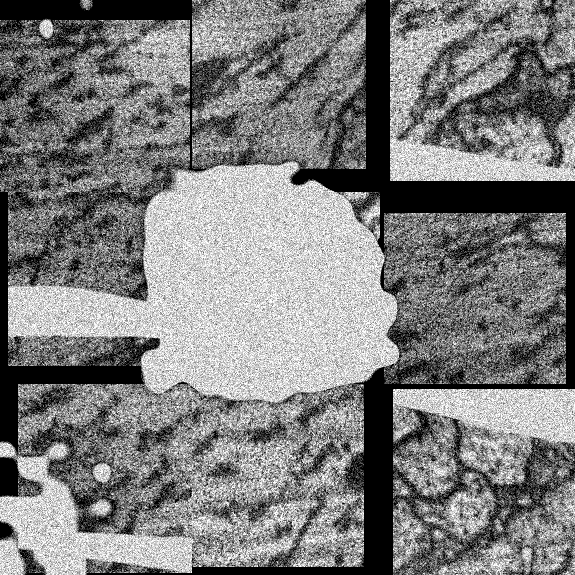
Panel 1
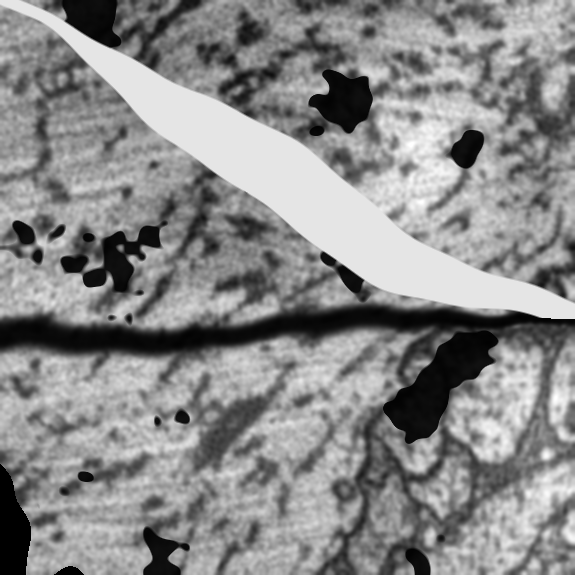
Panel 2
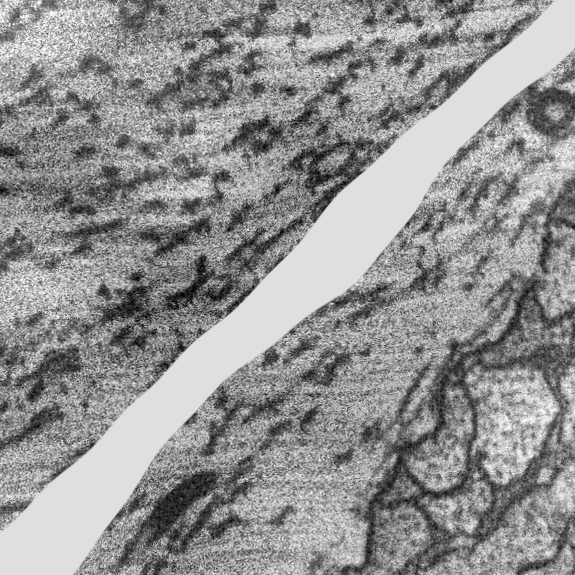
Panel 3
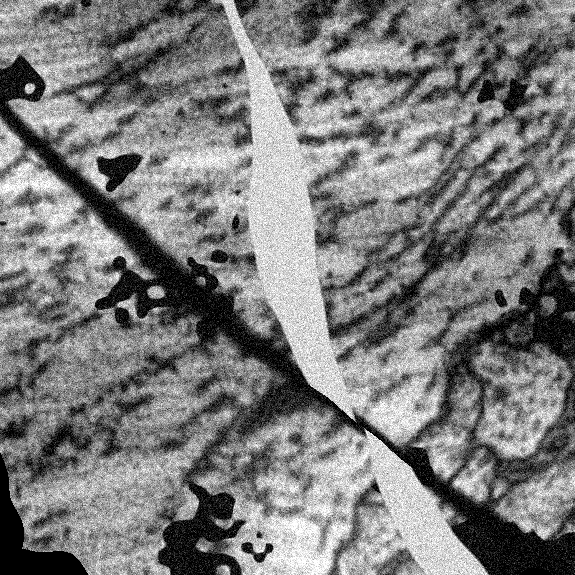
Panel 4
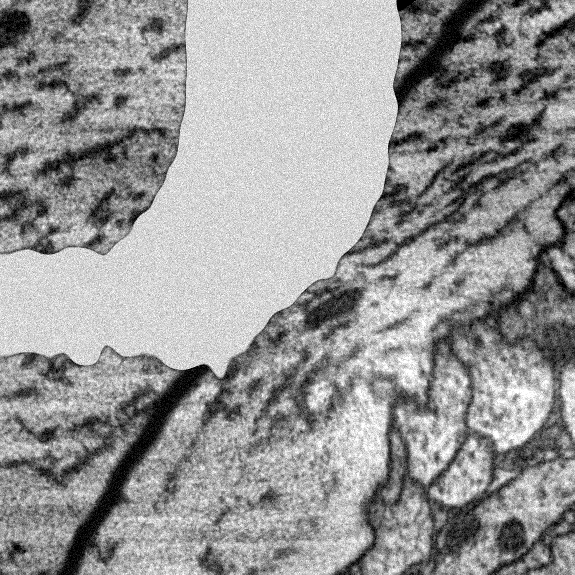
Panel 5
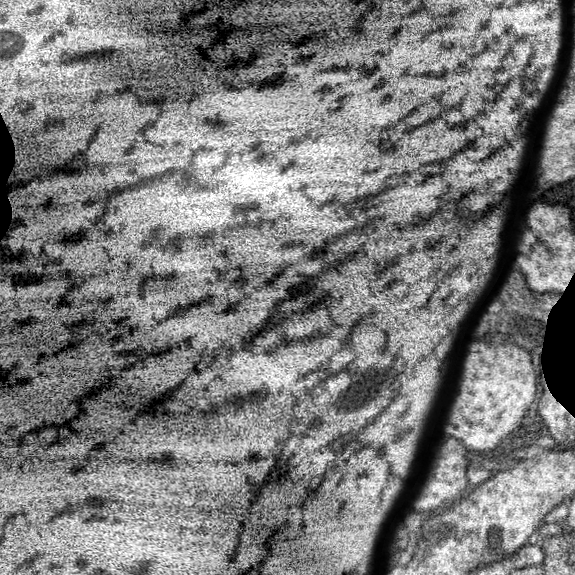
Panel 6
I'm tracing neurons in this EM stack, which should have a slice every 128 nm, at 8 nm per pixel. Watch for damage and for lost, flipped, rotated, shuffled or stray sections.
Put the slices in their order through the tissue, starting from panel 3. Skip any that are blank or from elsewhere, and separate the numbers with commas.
3, 1, 2, 4, 6, 5

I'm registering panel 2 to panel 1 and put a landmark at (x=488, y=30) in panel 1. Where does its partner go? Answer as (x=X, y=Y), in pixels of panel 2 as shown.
(x=504, y=257)

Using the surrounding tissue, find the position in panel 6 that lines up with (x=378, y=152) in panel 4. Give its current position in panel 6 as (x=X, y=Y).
(x=386, y=148)

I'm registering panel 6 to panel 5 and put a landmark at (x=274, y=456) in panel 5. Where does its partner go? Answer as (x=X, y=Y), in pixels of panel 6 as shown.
(x=325, y=485)

